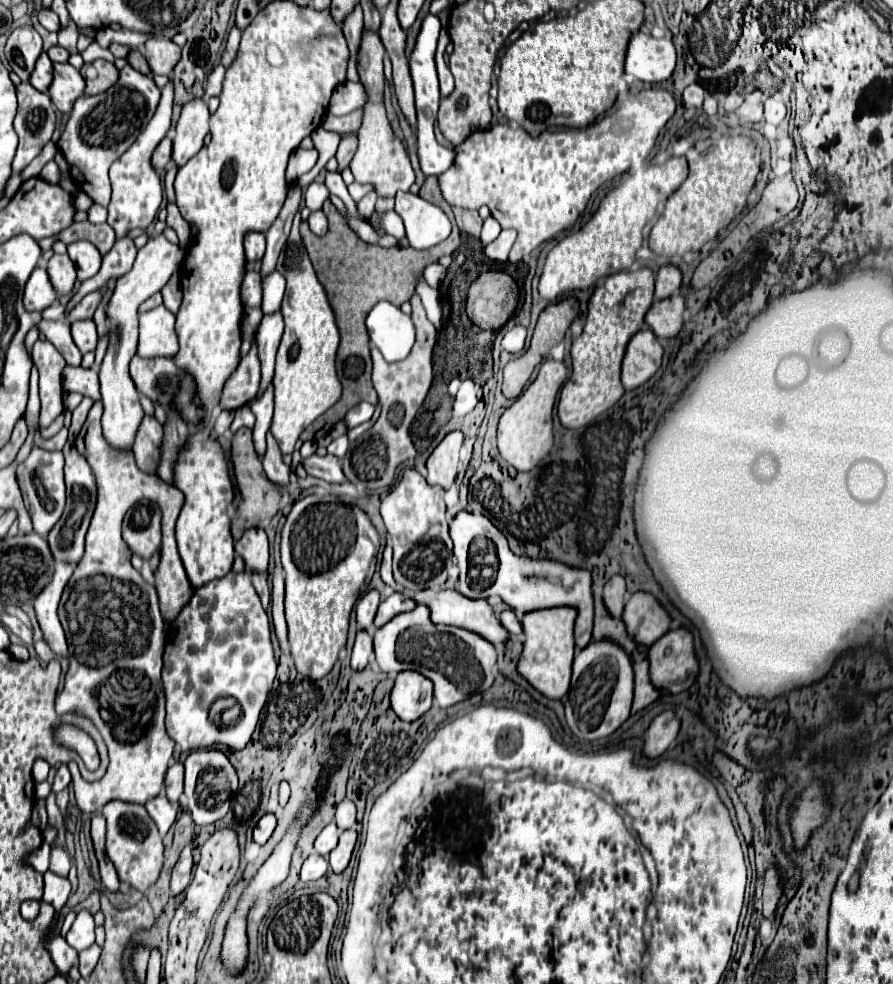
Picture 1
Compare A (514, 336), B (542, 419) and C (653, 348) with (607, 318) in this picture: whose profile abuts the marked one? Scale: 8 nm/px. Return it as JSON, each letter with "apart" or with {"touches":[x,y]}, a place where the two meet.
{"A":"apart","B":{"touches":[561,385]},"C":{"touches":[623,357]}}

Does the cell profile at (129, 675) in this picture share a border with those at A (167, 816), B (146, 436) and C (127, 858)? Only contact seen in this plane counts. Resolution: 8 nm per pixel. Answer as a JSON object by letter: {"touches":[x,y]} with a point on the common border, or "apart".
{"A":{"touches":[153,797]},"B":{"touches":[140,468]},"C":{"touches":[122,801]}}

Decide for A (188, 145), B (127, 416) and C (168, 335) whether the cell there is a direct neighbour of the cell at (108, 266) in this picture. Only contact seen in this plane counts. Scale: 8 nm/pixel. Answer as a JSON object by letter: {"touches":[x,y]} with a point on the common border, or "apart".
{"A":"apart","B":{"touches":[131,267]},"C":"apart"}

